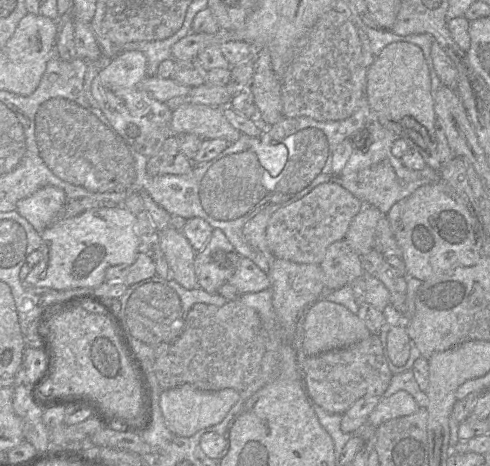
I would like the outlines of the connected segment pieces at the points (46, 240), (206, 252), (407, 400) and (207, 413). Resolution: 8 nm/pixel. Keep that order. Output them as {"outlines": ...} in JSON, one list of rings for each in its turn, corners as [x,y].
{"outlines":[[[[123,205],[100,207],[75,217],[55,219],[42,233],[42,257],[26,276],[27,287],[71,290],[96,288],[105,281],[105,271],[115,265],[132,265],[139,253],[136,220]]],[[[213,229],[210,240],[205,248],[196,253],[194,270],[198,287],[209,294],[217,294],[219,288],[227,283],[237,270],[240,255],[220,229]]],[[[400,390],[389,397],[380,398],[378,404],[367,419],[366,426],[376,429],[382,423],[415,413],[419,405],[406,391]]],[[[184,384],[162,390],[159,406],[167,429],[176,436],[190,437],[201,429],[219,424],[238,399],[239,392],[234,389],[206,391]]]]}

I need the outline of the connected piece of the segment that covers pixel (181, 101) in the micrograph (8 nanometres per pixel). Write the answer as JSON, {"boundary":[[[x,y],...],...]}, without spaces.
{"boundary":[[[206,82],[197,87],[190,87],[187,95],[172,98],[166,104],[171,110],[186,104],[225,107],[229,106],[231,98],[226,86],[216,86]]]}

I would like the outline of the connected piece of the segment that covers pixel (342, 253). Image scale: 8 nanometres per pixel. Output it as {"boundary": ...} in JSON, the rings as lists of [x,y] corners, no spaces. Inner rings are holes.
{"boundary":[[[345,240],[332,243],[319,265],[323,272],[324,286],[328,291],[351,286],[357,279],[365,276],[362,257]]]}

